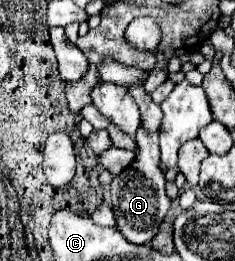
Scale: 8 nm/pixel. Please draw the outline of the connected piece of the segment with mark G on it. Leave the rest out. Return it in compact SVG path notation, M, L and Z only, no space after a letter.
M136 84L136 86L130 86L128 88L132 98L136 100L140 112L142 112L142 130L136 132L136 142L138 142L138 148L136 148L136 160L130 168L126 168L122 174L114 176L112 180L112 186L110 186L110 200L112 200L112 208L114 208L114 214L116 214L116 220L118 220L118 230L126 236L128 242L132 244L146 244L150 242L158 230L160 230L160 224L170 208L170 198L166 196L166 190L164 190L164 174L162 170L158 168L158 162L160 162L160 150L158 150L158 136L156 136L156 128L160 126L160 120L162 120L162 110L158 104L152 102L150 94L144 92L142 84Z

